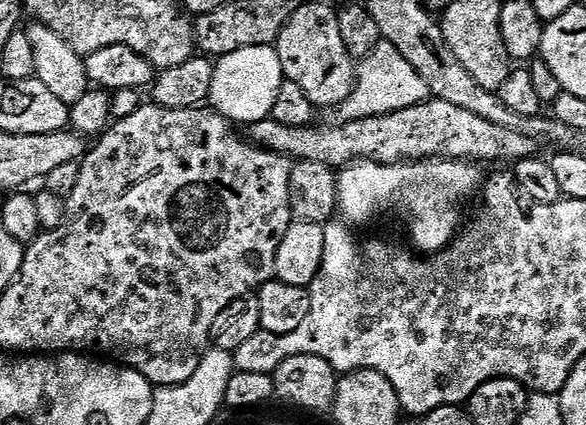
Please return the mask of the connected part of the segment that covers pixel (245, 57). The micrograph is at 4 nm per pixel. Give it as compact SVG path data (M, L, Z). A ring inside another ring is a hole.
M274 45L244 47L214 61L209 104L221 117L227 117L239 126L249 127L270 117L272 103L276 103L283 80L278 51Z

